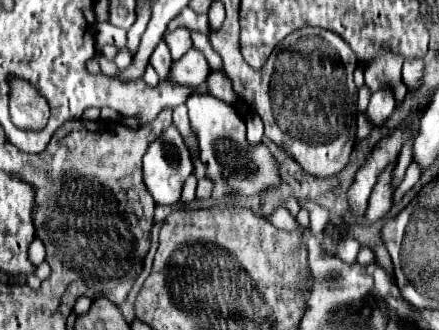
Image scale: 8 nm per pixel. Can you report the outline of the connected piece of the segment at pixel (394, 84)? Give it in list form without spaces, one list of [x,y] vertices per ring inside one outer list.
[[[381,51],[375,63],[365,69],[365,85],[369,87],[369,91],[373,93],[383,87],[389,87],[393,91],[395,103],[401,105],[407,95],[407,87],[403,87],[401,81],[401,65],[403,59],[399,59],[399,55],[387,55],[385,51]]]

